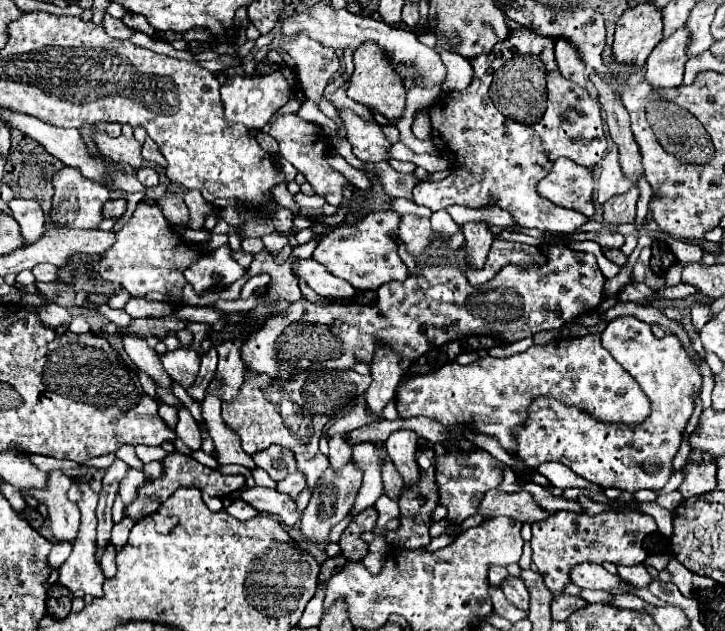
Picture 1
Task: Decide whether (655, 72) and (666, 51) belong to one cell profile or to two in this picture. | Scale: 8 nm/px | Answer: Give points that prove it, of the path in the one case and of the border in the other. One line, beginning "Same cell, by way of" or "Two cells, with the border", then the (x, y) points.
Same cell, by way of (660, 62)

